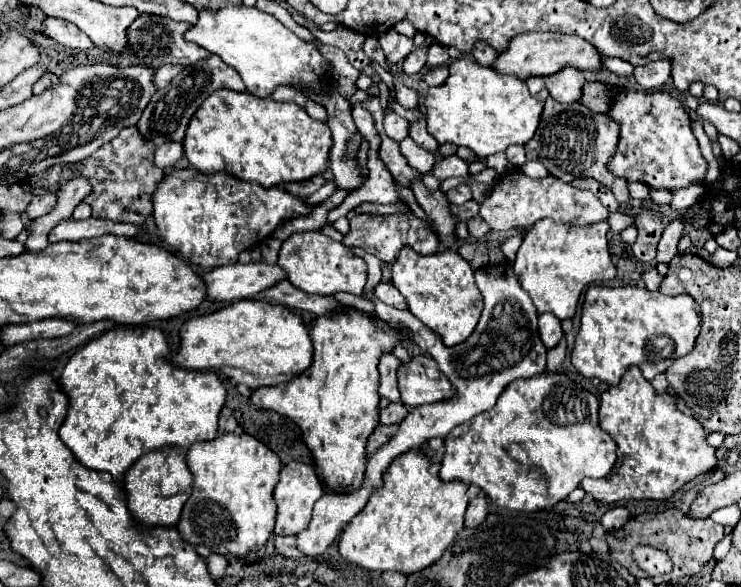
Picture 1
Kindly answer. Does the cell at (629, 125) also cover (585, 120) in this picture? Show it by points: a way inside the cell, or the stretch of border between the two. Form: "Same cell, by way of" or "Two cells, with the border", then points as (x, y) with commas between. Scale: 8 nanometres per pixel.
Two cells, with the border (608, 114), (616, 123), (620, 124), (620, 140), (617, 151), (616, 154), (613, 154), (608, 167), (614, 175), (624, 178), (629, 184)

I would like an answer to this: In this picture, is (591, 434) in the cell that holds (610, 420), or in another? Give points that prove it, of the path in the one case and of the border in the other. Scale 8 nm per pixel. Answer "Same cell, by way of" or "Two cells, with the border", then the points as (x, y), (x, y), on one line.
Two cells, with the border (580, 486), (582, 479), (601, 479), (609, 475), (617, 461), (616, 443), (598, 425), (598, 397)

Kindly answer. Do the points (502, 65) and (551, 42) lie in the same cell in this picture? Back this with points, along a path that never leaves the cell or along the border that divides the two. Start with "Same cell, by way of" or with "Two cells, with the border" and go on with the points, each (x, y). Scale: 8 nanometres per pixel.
Same cell, by way of (510, 60), (541, 46)

